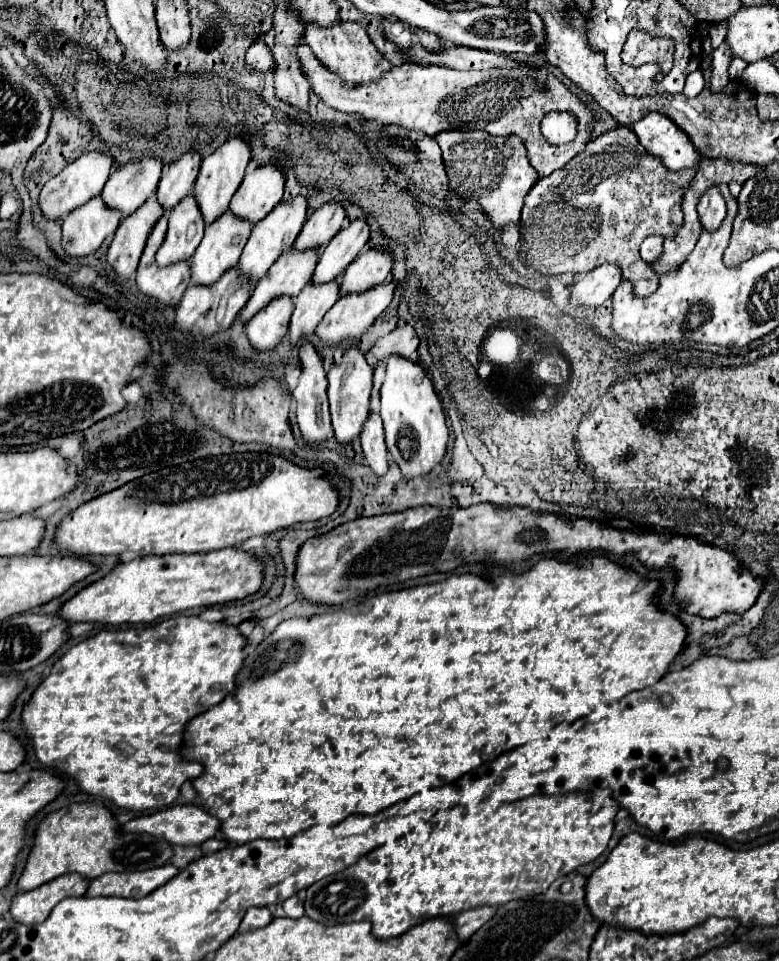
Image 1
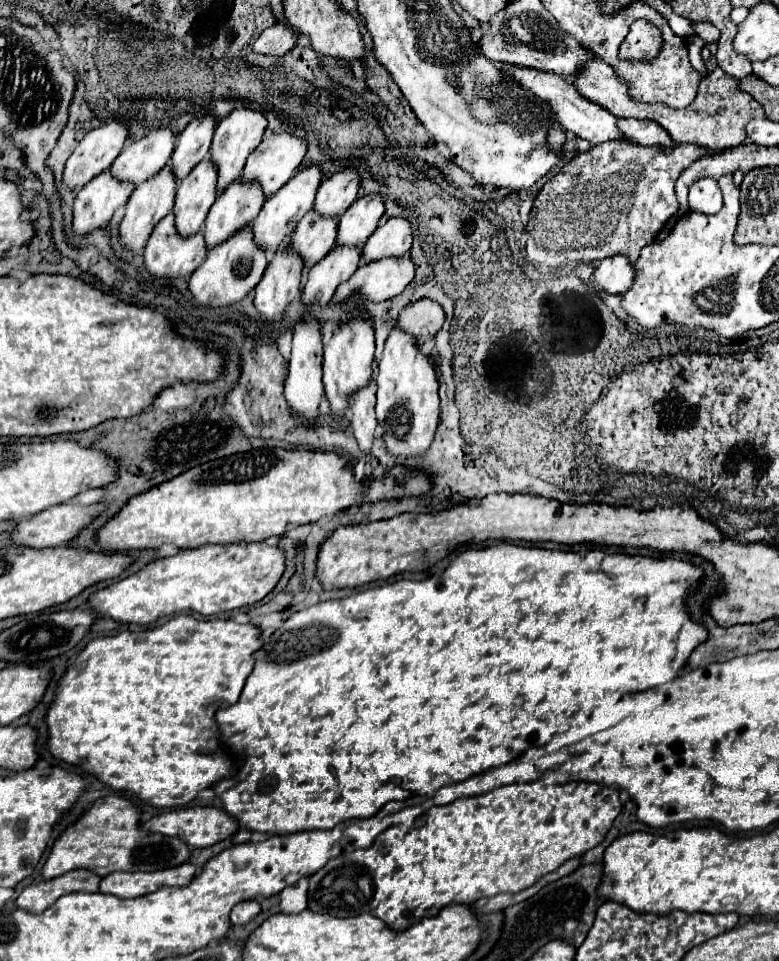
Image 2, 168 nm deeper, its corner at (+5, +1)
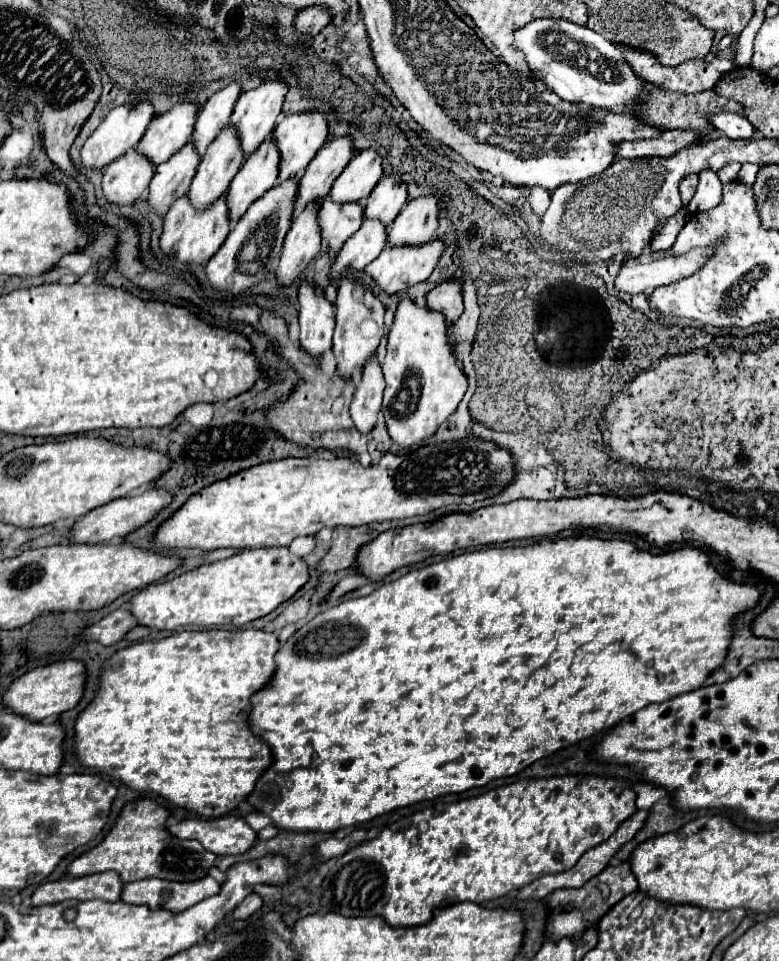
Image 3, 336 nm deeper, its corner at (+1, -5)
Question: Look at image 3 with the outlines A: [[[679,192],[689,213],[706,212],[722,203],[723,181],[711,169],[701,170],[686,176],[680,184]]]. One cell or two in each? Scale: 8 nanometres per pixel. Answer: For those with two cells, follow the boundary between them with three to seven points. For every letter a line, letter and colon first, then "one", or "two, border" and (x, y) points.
A: two, border (698, 173), (696, 188), (687, 204)

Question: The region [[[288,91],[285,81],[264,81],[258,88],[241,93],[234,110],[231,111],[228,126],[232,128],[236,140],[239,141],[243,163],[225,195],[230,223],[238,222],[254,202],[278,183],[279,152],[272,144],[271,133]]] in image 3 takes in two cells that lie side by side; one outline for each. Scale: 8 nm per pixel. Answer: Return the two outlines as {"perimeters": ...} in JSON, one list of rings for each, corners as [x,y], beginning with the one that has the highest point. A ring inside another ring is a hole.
{"perimeters":[[[[271,80],[264,81],[258,88],[240,94],[234,105],[234,110],[231,111],[228,126],[232,128],[236,140],[239,141],[239,149],[241,155],[243,155],[243,161],[253,157],[262,142],[265,142],[266,138],[271,137],[273,128],[276,125],[276,118],[281,112],[282,102],[284,102],[288,91],[285,81]]],[[[271,137],[262,142],[253,157],[243,161],[225,195],[230,223],[236,223],[248,208],[277,185],[279,152]]]]}

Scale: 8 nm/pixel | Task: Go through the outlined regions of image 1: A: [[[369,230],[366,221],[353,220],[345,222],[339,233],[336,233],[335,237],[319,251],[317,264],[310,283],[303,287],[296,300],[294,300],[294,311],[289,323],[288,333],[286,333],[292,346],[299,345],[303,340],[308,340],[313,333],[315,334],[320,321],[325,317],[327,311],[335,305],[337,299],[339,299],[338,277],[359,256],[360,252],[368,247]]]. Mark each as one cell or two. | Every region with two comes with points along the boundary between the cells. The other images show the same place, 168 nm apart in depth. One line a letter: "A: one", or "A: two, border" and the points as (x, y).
A: two, border (337, 280), (330, 280), (319, 284), (310, 283)

